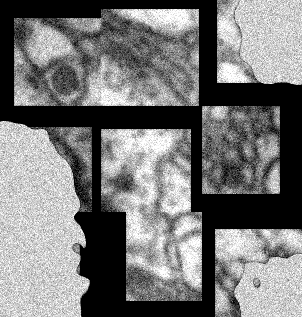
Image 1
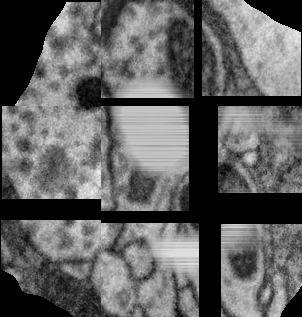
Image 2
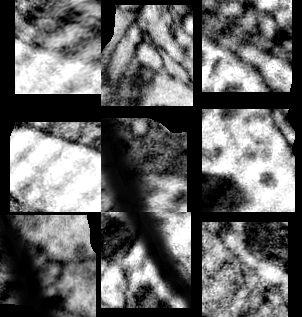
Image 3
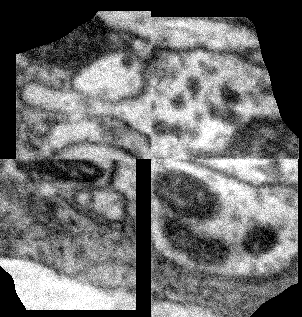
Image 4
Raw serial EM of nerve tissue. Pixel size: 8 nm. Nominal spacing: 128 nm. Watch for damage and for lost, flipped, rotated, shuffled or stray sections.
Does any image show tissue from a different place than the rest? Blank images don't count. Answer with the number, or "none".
none

